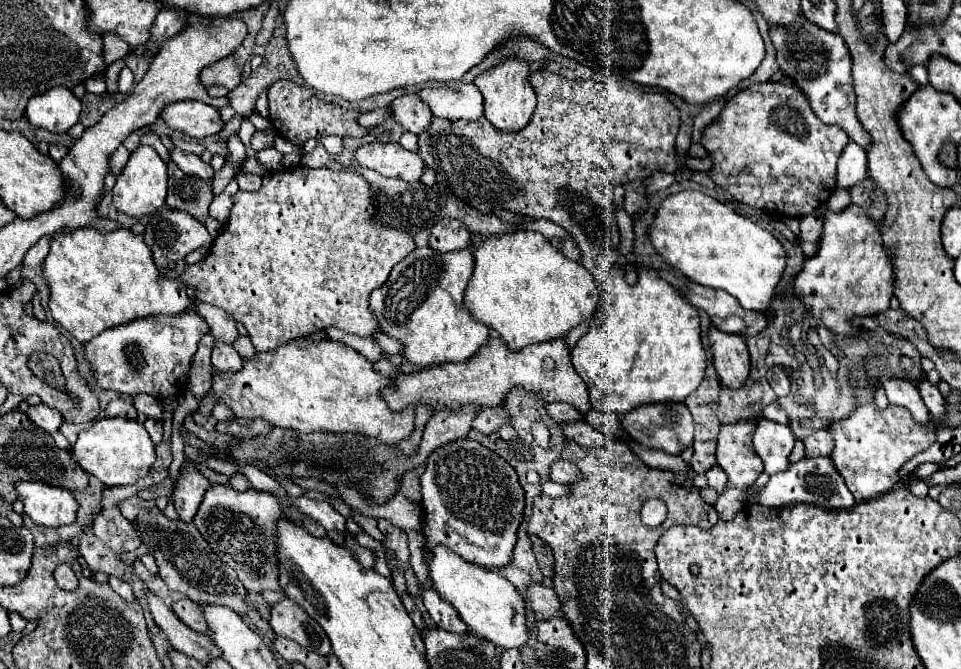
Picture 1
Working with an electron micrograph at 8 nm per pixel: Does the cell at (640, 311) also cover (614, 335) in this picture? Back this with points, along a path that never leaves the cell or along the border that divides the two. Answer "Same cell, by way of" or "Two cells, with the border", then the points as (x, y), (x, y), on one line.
Same cell, by way of (640, 317)

